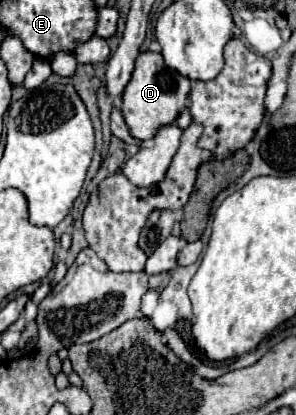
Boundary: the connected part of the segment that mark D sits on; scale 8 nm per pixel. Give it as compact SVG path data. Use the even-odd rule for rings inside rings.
M143 52L135 60L135 70L131 80L125 86L121 114L129 128L129 134L137 140L149 140L157 134L157 130L165 124L175 122L179 112L187 106L187 96L191 90L189 78L181 76L177 70L165 66L163 56L159 52Z

